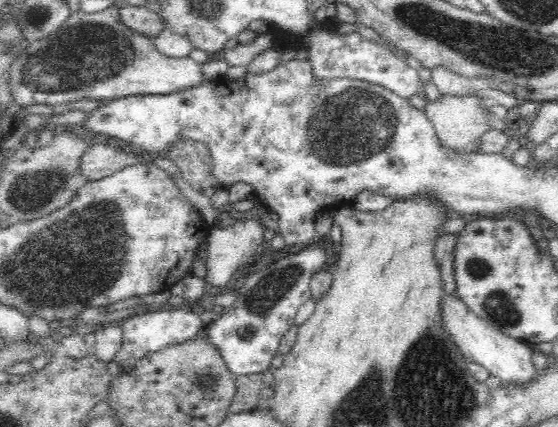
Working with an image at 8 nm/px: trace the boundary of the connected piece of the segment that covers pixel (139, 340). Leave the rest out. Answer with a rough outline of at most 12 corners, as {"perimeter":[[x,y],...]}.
{"perimeter":[[187,304],[117,320],[122,369],[205,331]]}

